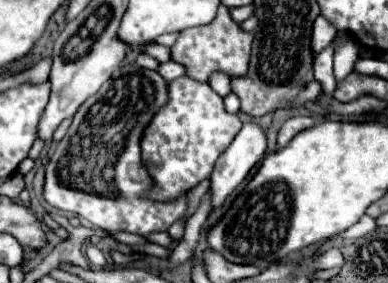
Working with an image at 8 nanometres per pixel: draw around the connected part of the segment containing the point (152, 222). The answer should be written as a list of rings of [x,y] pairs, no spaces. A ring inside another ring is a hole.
[[[121,66],[109,82],[85,102],[69,126],[57,150],[45,166],[43,196],[57,210],[71,212],[89,220],[107,232],[123,230],[133,234],[165,232],[187,210],[183,194],[171,204],[159,204],[145,198],[151,178],[141,164],[139,140],[153,114],[167,102],[167,84],[155,70]]]

